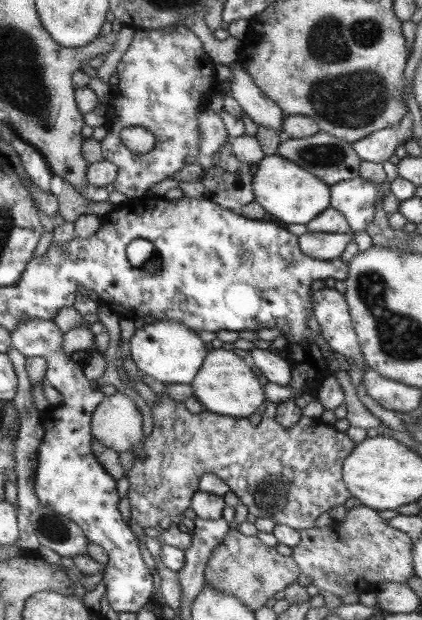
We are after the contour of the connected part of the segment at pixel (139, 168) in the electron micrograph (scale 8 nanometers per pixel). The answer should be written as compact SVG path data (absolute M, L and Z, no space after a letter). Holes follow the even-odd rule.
M182 25L166 27L164 30L134 29L133 39L116 64L115 76L118 78L119 95L111 97L106 104L106 134L99 142L102 157L114 164L116 177L112 183L114 190L126 198L136 199L145 196L154 184L168 179L184 167L184 157L192 159L198 154L198 139L202 136L198 130L196 115L207 107L211 94L216 89L214 63L203 51L201 42L192 31ZM124 127L144 127L154 136L154 145L148 153L134 153L120 143L119 133Z

